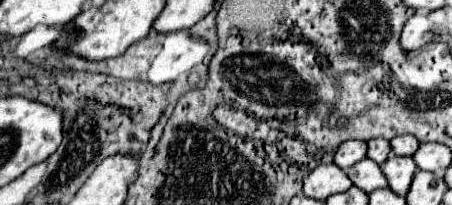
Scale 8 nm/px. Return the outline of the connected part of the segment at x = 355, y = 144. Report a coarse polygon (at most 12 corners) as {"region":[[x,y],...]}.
{"region":[[345,141],[333,163],[347,171],[365,159],[365,141]]}

